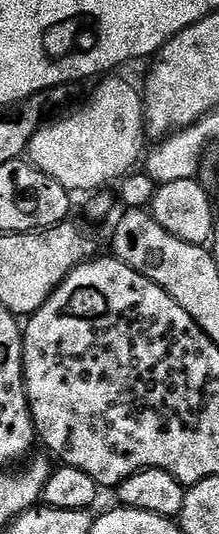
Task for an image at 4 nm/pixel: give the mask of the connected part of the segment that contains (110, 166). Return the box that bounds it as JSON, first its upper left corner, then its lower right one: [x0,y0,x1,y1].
[28,77,147,193]

